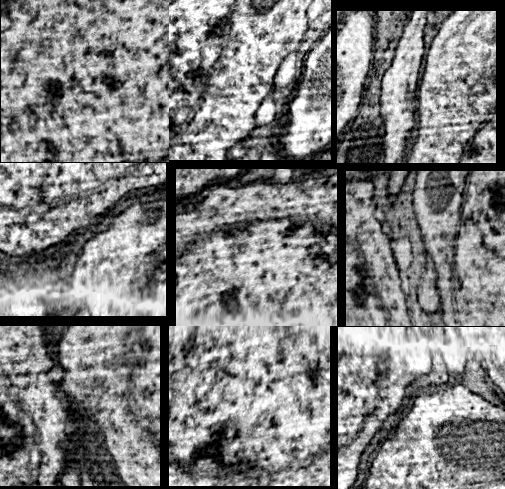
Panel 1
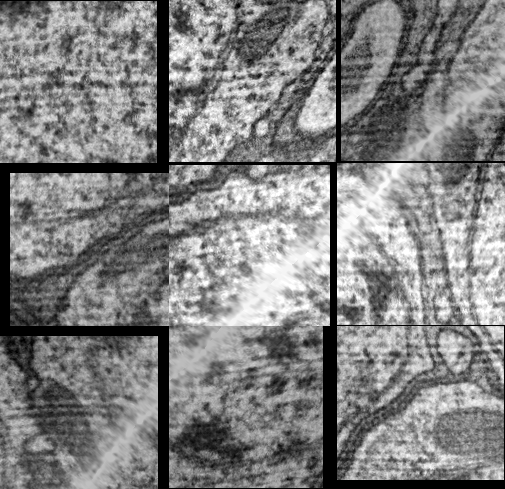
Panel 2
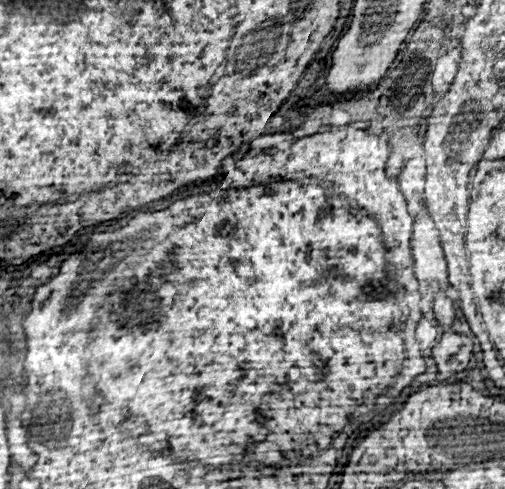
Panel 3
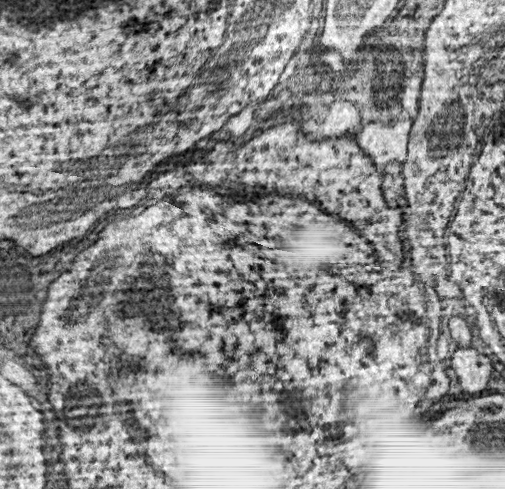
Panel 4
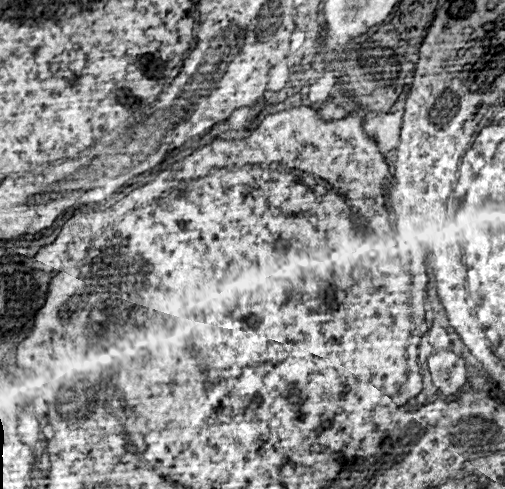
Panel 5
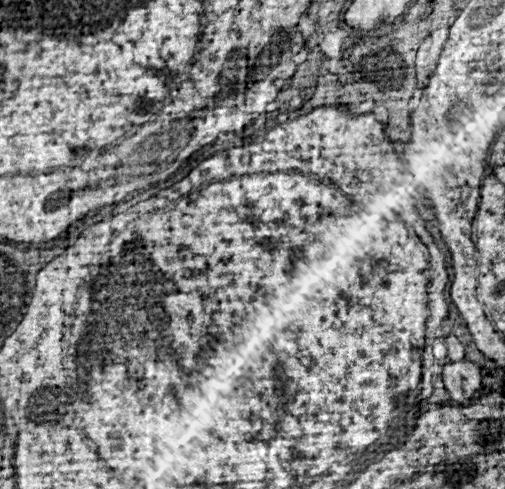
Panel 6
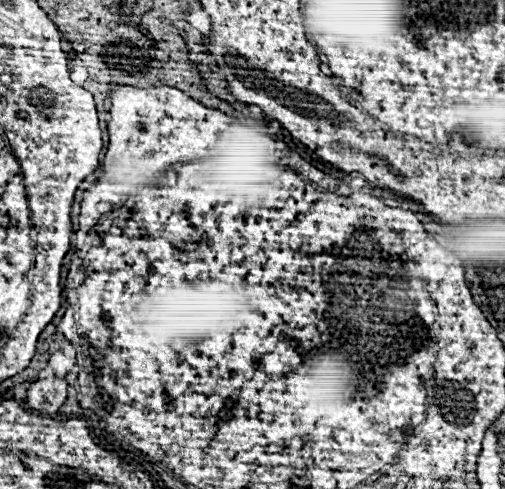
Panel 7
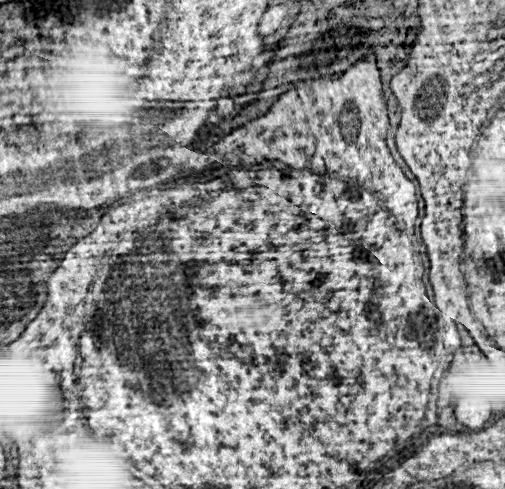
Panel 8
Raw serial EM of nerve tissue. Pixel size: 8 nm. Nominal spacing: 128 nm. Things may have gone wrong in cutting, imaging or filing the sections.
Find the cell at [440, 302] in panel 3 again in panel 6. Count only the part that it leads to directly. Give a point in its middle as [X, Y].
[457, 352]

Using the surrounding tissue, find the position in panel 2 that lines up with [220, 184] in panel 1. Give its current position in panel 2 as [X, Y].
[203, 190]

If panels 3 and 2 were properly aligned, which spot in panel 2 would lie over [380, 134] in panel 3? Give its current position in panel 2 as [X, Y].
[366, 153]

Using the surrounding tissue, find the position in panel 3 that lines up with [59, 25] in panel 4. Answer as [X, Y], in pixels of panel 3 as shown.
[70, 32]

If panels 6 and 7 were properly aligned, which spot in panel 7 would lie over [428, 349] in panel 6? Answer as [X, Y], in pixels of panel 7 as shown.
[83, 356]

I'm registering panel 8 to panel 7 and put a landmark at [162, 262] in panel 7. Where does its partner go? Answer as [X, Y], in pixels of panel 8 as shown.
[360, 275]

